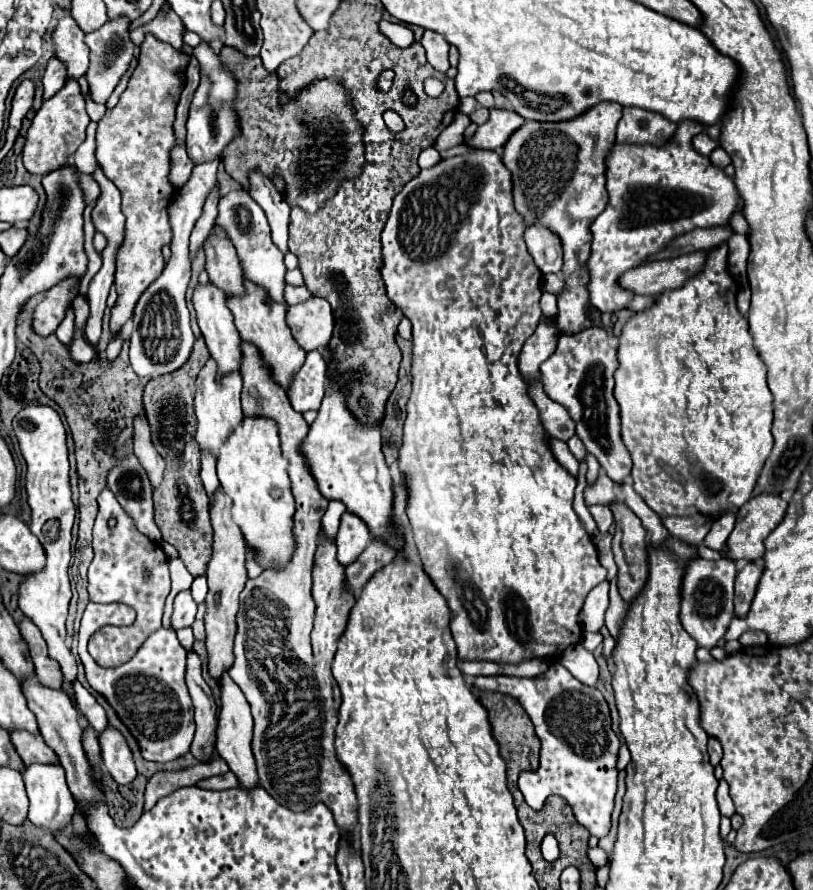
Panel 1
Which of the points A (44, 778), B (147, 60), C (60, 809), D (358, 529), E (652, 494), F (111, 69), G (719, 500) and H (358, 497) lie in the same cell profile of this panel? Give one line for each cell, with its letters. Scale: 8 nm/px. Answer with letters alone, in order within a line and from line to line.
A C
B
D
E G
F
H

